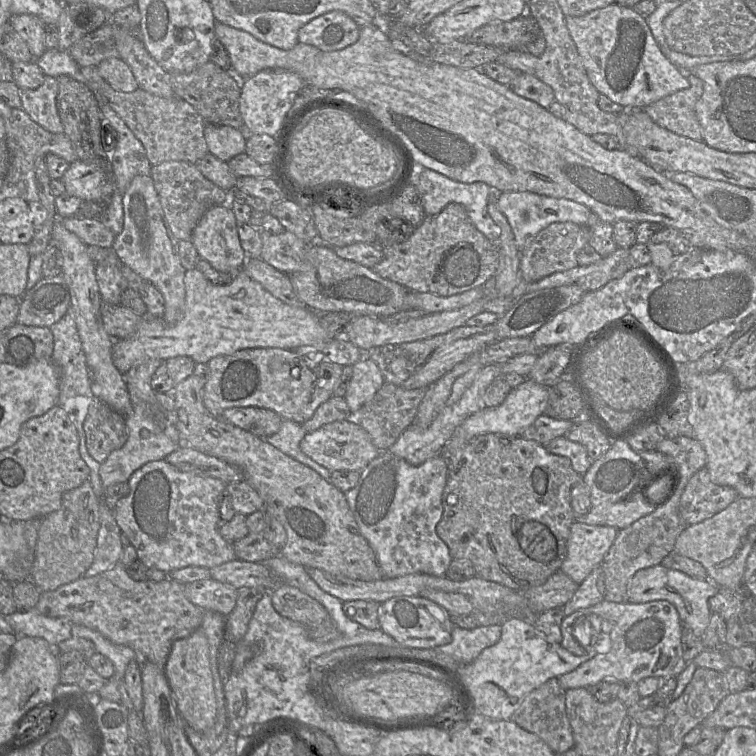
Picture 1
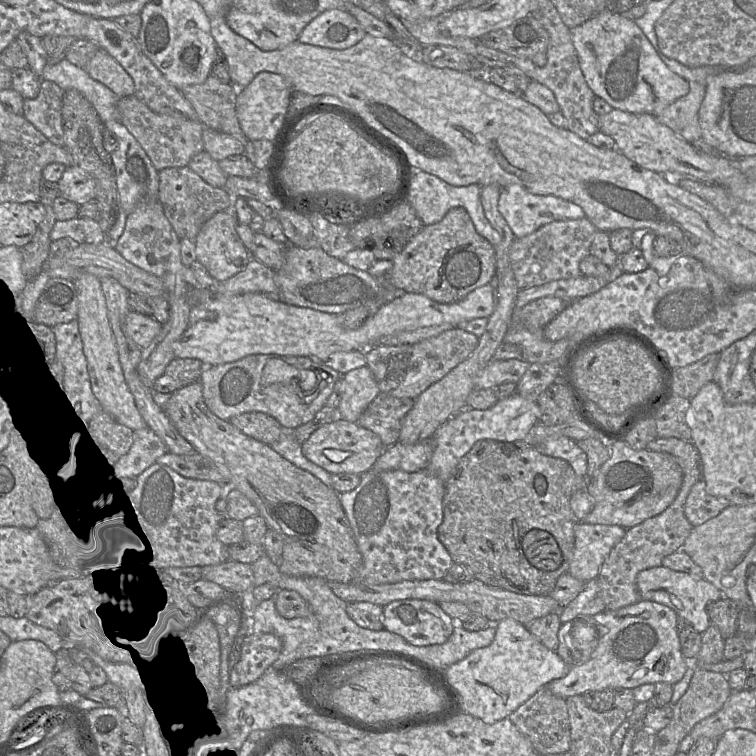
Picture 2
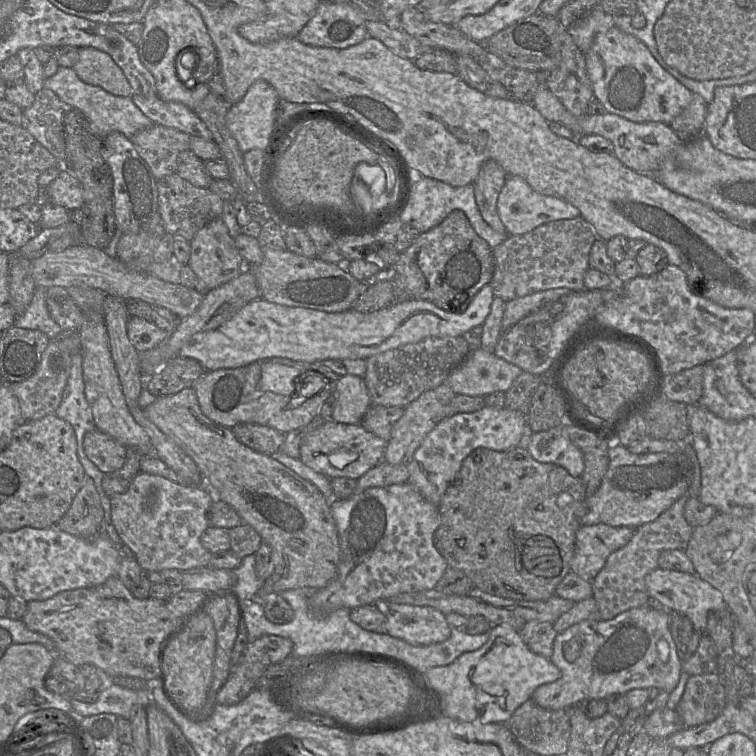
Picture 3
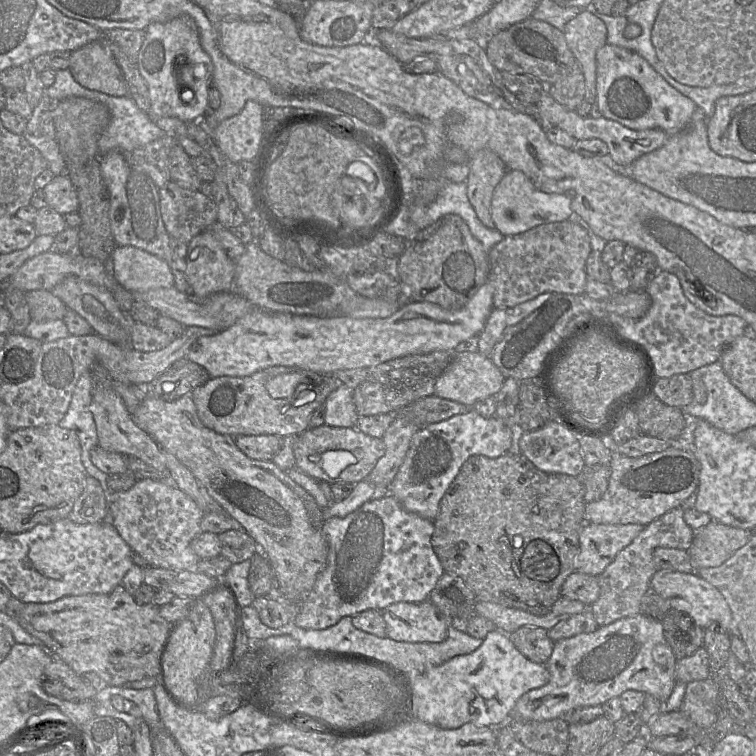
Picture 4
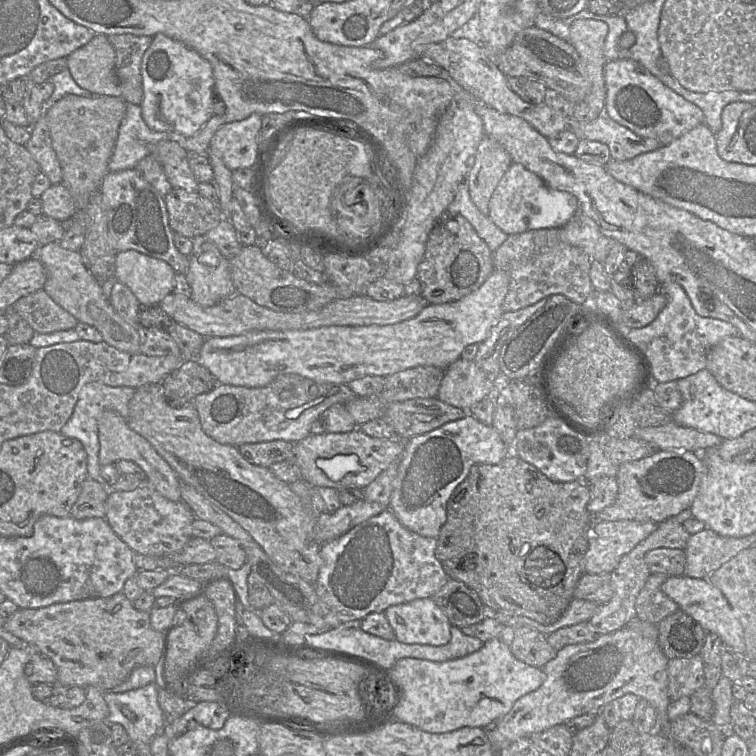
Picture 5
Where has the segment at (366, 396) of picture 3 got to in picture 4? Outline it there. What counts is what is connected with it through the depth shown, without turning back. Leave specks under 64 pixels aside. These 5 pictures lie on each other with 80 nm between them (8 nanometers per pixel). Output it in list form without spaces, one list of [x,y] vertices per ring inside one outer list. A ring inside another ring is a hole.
[[[341,384],[326,399],[325,424],[333,427],[356,427],[359,414],[353,400],[353,390]]]

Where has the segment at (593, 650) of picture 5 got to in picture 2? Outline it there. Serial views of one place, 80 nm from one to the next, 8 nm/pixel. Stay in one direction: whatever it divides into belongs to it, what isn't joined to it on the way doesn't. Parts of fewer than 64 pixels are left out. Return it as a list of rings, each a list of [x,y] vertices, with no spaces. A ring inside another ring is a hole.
[[[641,600],[618,610],[604,610],[595,615],[579,616],[561,624],[556,653],[569,665],[569,672],[565,677],[550,682],[548,688],[554,695],[567,699],[589,691],[634,689],[643,684],[658,682],[675,685],[691,666],[691,662],[681,653],[677,619],[678,615],[671,608],[657,602]],[[583,625],[595,627],[598,644],[590,658],[580,664],[582,654],[573,645],[572,630]]]

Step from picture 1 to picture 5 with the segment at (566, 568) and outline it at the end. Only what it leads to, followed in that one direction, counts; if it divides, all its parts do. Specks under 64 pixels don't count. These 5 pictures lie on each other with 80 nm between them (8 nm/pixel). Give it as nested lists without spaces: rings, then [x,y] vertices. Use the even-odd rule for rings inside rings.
[[[635,520],[594,521],[584,558],[585,573],[611,573],[622,557],[654,532],[658,524]]]

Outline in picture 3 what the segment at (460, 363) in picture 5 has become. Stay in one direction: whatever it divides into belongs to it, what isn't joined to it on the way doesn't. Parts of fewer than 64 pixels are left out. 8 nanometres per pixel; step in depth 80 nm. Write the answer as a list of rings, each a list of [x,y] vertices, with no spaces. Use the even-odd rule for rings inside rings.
[[[481,348],[472,350],[467,358],[443,382],[456,395],[485,397],[506,392],[523,371],[514,364]]]

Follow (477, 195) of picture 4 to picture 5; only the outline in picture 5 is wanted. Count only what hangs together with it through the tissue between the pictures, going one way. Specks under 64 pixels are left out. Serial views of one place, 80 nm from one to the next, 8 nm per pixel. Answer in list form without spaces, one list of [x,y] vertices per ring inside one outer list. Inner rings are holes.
[[[487,136],[483,138],[466,182],[471,200],[484,215],[489,215],[491,198],[512,163],[500,143]]]

